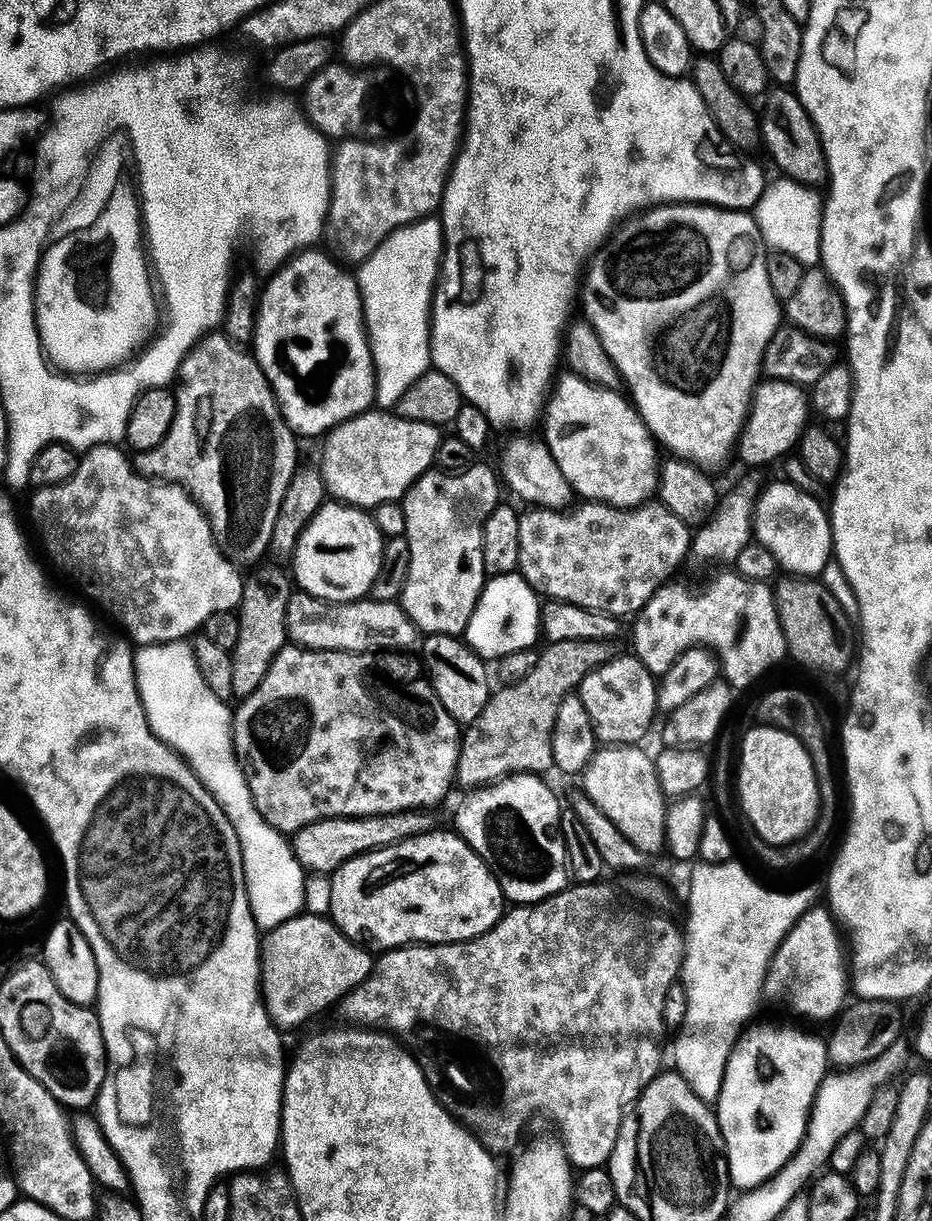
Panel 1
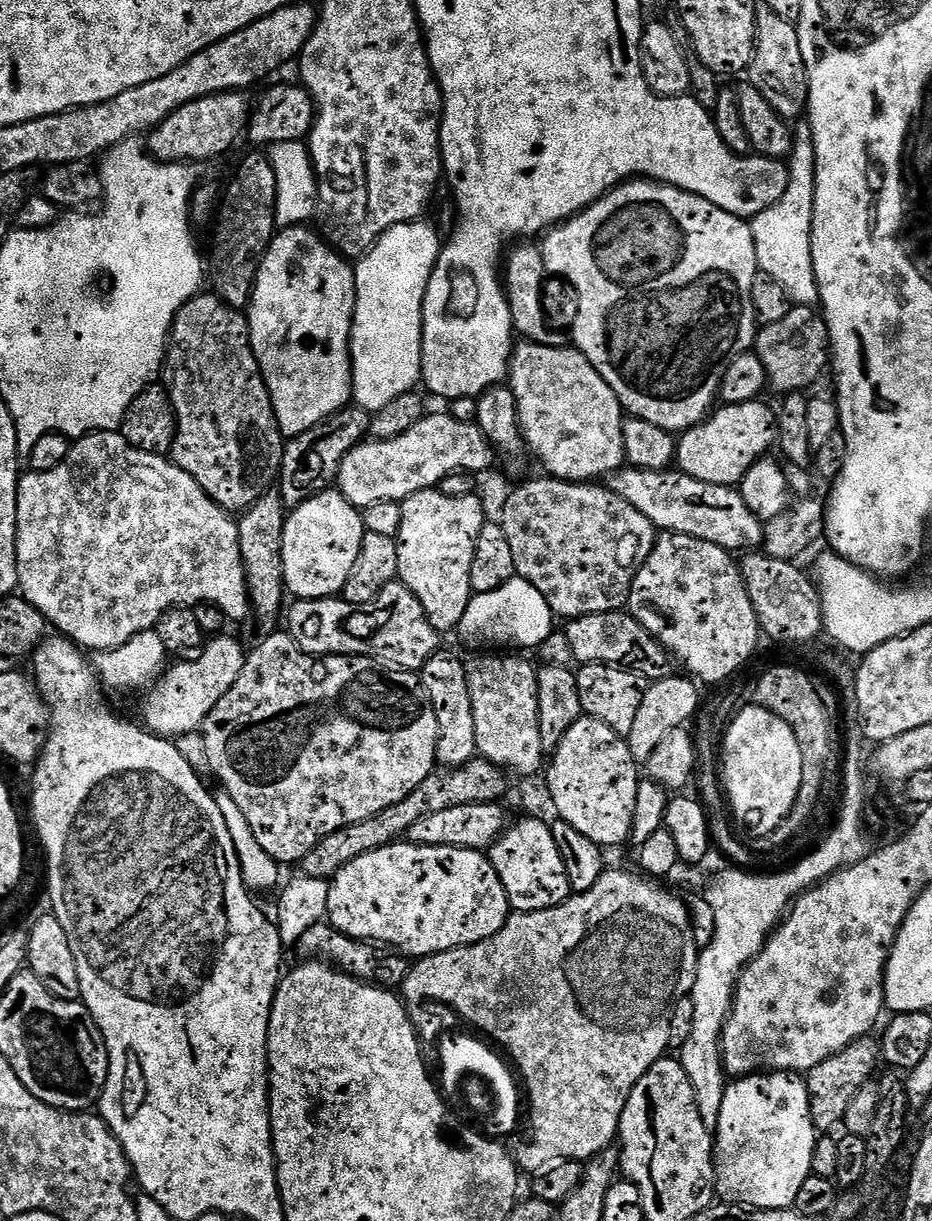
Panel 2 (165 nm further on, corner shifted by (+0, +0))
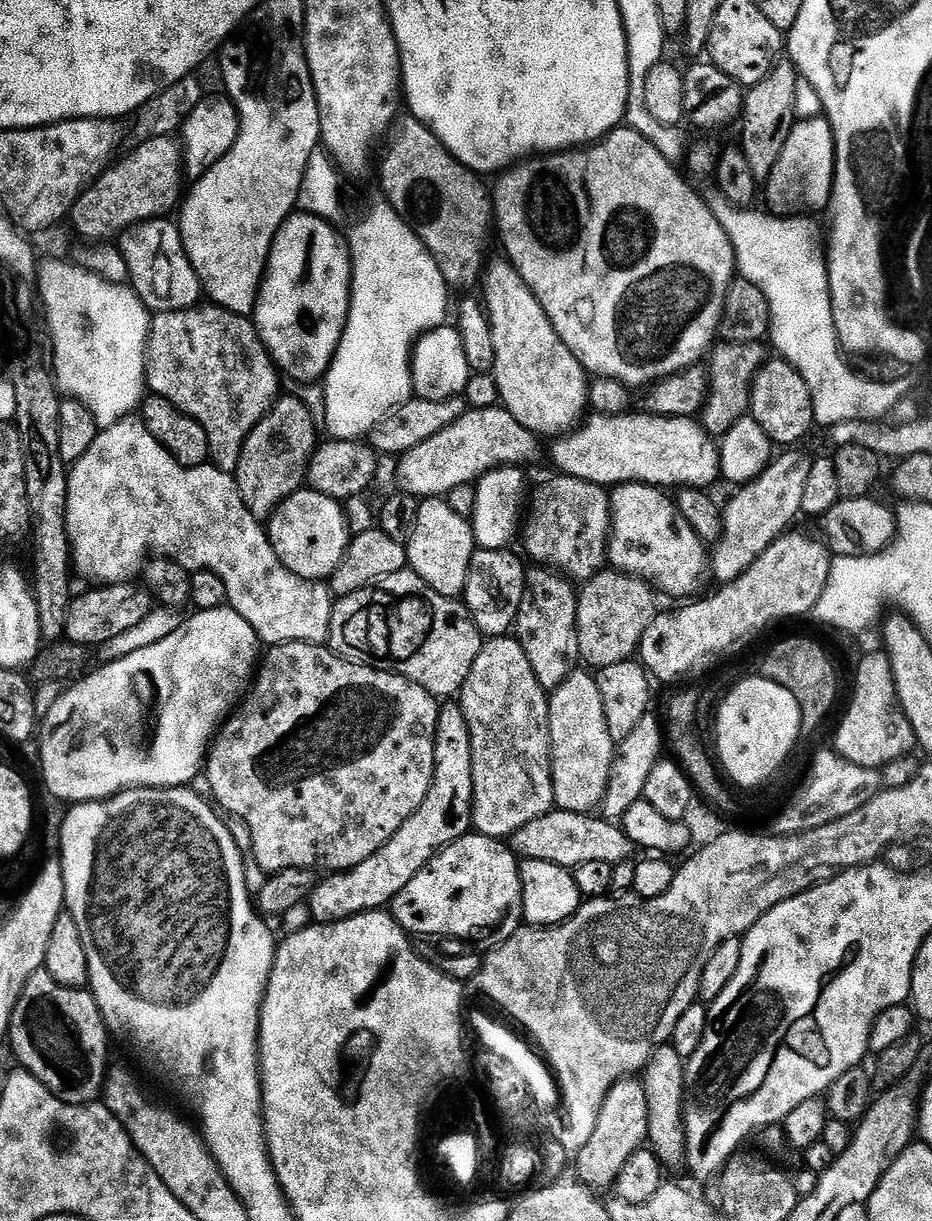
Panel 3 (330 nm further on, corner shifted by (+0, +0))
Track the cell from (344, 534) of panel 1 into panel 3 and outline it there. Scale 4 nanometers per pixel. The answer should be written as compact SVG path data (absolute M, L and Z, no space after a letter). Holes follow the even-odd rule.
M301 490L286 498L266 524L268 539L278 558L298 578L324 582L339 566L348 548L350 525L341 501L311 490Z

